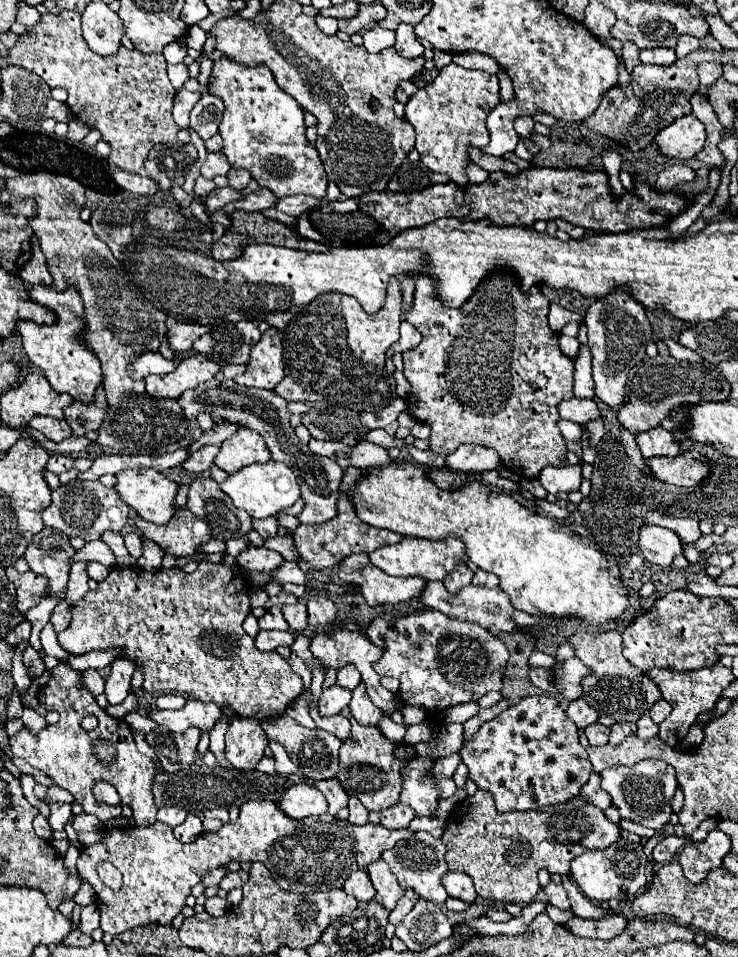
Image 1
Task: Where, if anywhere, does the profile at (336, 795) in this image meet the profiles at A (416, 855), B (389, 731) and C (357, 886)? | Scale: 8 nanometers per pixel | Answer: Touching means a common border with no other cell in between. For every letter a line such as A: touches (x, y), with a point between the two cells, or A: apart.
A: apart
B: apart
C: apart

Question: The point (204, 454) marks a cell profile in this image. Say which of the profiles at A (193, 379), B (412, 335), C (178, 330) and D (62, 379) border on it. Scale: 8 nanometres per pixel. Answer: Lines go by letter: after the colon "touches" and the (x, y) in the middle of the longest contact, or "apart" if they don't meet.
A: apart
B: apart
C: apart
D: apart

